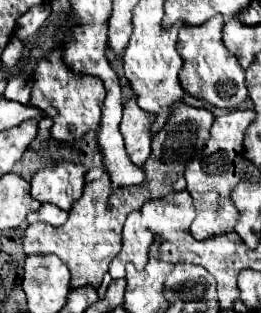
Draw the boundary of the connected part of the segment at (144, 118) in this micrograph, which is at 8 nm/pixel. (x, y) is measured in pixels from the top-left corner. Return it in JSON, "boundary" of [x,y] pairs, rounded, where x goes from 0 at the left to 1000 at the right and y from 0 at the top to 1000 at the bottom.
{"boundary":[[[502,313],[471,339],[464,428],[479,441],[479,473],[517,530],[540,530],[579,492],[579,396],[586,364],[525,358],[525,319]]]}

